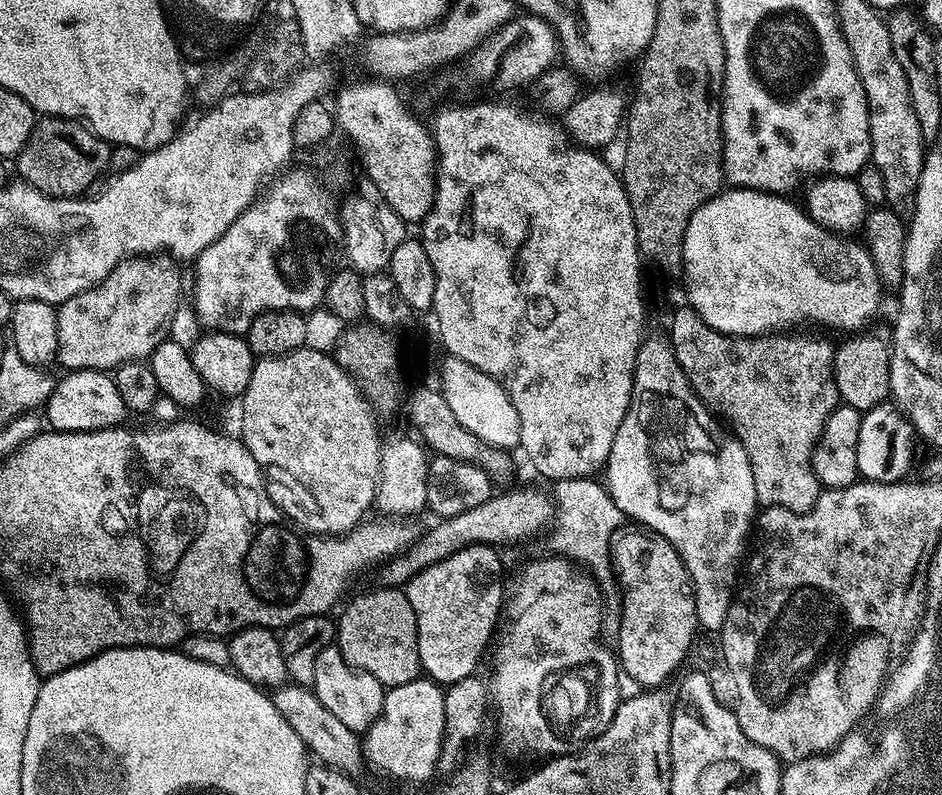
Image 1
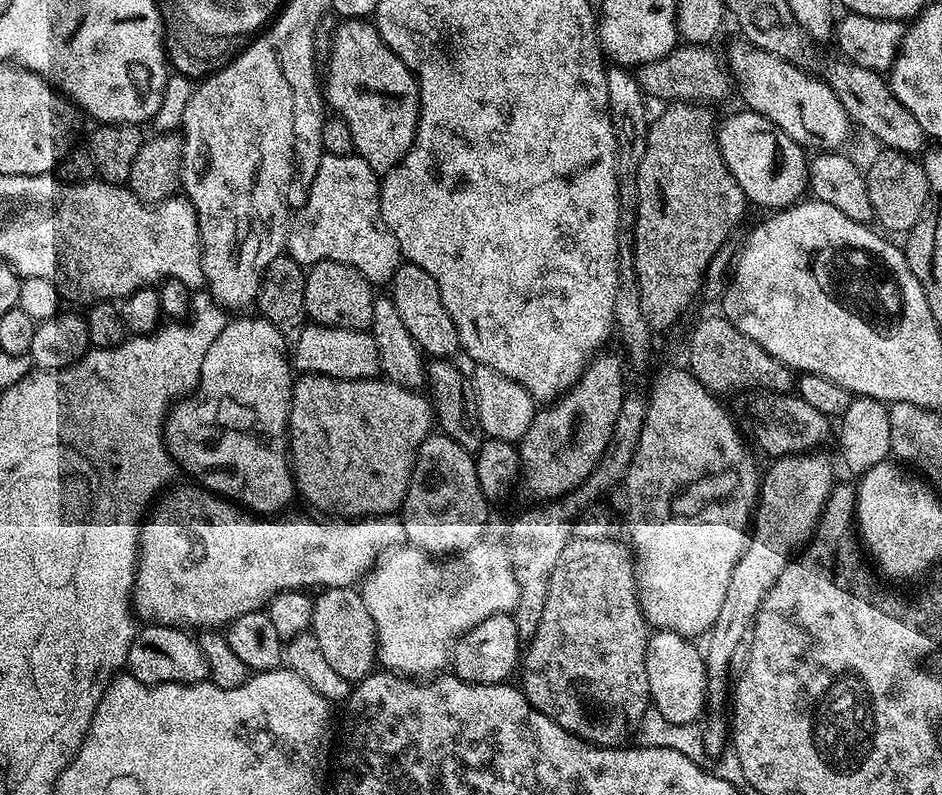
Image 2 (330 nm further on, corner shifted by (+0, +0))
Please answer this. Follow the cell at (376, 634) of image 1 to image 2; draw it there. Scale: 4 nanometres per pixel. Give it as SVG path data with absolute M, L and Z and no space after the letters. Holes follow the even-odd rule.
M355 587L323 589L312 602L310 630L314 638L318 638L322 655L337 674L342 674L342 678L359 682L372 675L378 664L376 627L374 618L370 618L370 610L366 610L363 595Z

